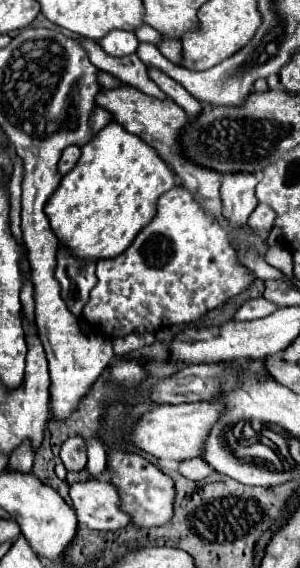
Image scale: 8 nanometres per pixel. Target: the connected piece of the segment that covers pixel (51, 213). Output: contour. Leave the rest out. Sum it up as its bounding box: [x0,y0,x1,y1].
[44,121,174,261]

